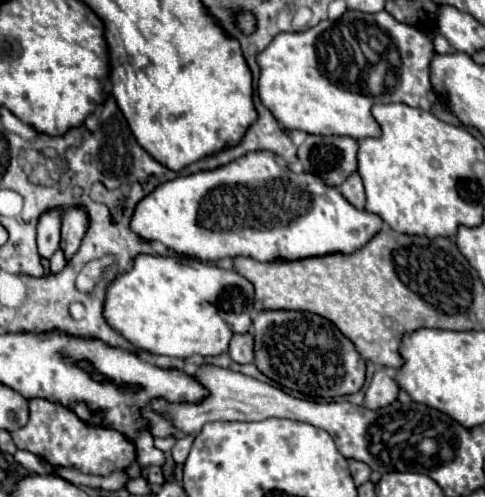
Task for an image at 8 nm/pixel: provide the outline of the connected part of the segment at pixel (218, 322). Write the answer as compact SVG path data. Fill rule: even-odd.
M137 256L129 272L119 276L107 286L107 300L103 316L107 322L123 334L133 346L147 350L151 354L191 358L191 356L219 356L229 350L229 338L233 334L247 334L253 316L255 290L247 278L241 278L235 270L223 270L215 264L203 264L201 260L187 256Z

